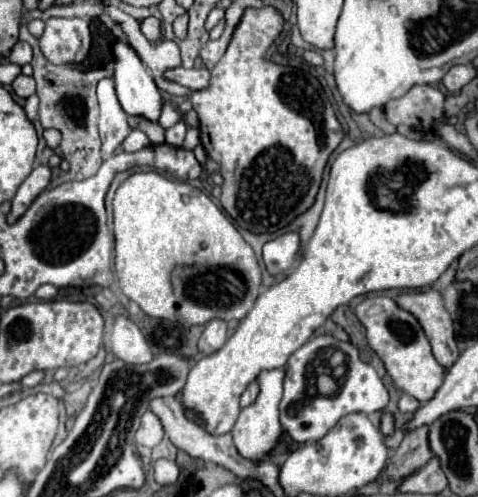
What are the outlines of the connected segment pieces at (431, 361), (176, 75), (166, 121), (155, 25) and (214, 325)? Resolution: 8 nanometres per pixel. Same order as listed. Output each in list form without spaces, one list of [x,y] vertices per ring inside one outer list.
[[[377,295],[377,297],[367,297],[363,299],[357,309],[355,309],[357,319],[365,325],[367,329],[367,341],[369,347],[383,359],[387,373],[393,377],[395,385],[403,389],[405,393],[413,395],[421,403],[427,403],[433,399],[437,389],[441,387],[447,369],[437,363],[437,359],[431,353],[431,345],[419,325],[419,321],[397,307],[397,303],[389,297]]]
[[[177,67],[177,69],[169,69],[165,75],[167,75],[167,79],[177,81],[179,85],[189,87],[189,89],[195,89],[195,91],[209,87],[209,71],[205,67],[203,69]]]
[[[165,103],[163,105],[163,111],[161,111],[161,115],[159,115],[159,119],[157,119],[157,123],[163,127],[163,129],[169,129],[169,127],[173,127],[175,123],[179,123],[179,111],[171,105],[171,103]]]
[[[143,19],[139,25],[141,25],[141,33],[149,39],[149,43],[153,43],[153,45],[161,43],[161,39],[163,39],[161,19]]]
[[[211,319],[205,325],[205,331],[199,339],[199,351],[203,351],[205,355],[211,355],[215,351],[219,351],[227,341],[227,321],[223,319]]]

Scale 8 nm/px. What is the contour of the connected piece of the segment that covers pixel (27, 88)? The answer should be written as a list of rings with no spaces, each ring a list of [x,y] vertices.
[[[19,75],[13,83],[11,83],[13,91],[17,97],[21,99],[27,99],[29,95],[35,93],[35,79],[33,77],[27,77],[27,75]]]

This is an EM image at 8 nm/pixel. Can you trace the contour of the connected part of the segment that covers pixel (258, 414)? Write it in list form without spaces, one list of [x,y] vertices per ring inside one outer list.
[[[285,367],[281,369],[271,369],[271,371],[261,371],[261,375],[257,377],[259,383],[259,395],[255,399],[255,403],[251,403],[249,407],[241,409],[235,425],[233,425],[233,441],[237,451],[245,457],[245,459],[253,459],[253,461],[261,461],[277,443],[279,435],[281,435],[281,423],[279,423],[279,401],[283,395],[283,381],[285,381]]]

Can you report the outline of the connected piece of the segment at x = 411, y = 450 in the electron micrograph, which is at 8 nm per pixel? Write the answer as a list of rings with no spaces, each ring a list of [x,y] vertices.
[[[417,427],[405,435],[401,445],[397,447],[395,455],[387,463],[387,475],[393,481],[401,481],[407,475],[415,473],[419,467],[423,467],[431,457],[429,449],[429,427]]]

